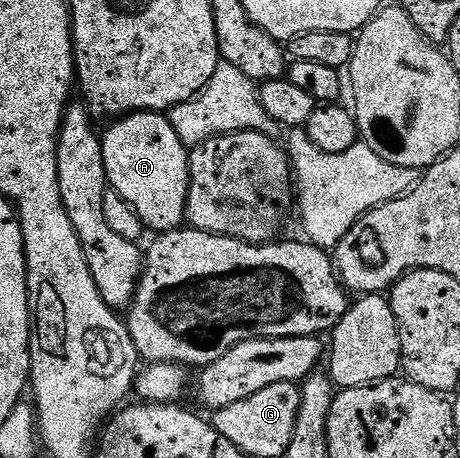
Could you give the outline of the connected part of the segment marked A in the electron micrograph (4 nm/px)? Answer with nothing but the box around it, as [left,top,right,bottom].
[101,113,190,234]

